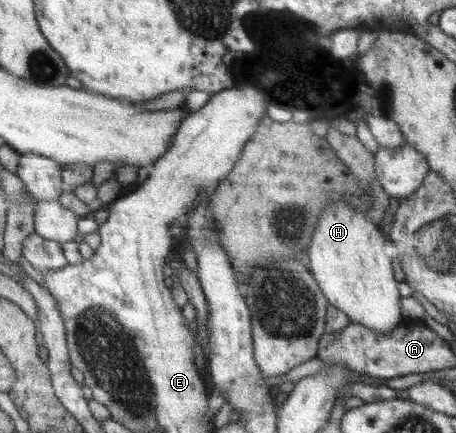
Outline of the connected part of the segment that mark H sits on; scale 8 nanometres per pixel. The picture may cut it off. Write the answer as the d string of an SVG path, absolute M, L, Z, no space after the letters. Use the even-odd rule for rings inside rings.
M336 202L324 209L326 213L320 217L318 227L314 231L314 239L310 245L310 271L322 293L326 296L330 305L336 309L344 311L349 317L350 323L359 323L376 333L390 333L394 331L401 323L404 316L400 308L400 293L398 284L394 278L392 270L392 260L384 254L385 236L380 225L370 222L365 215L367 211L360 212L354 206L348 206L344 202Z

